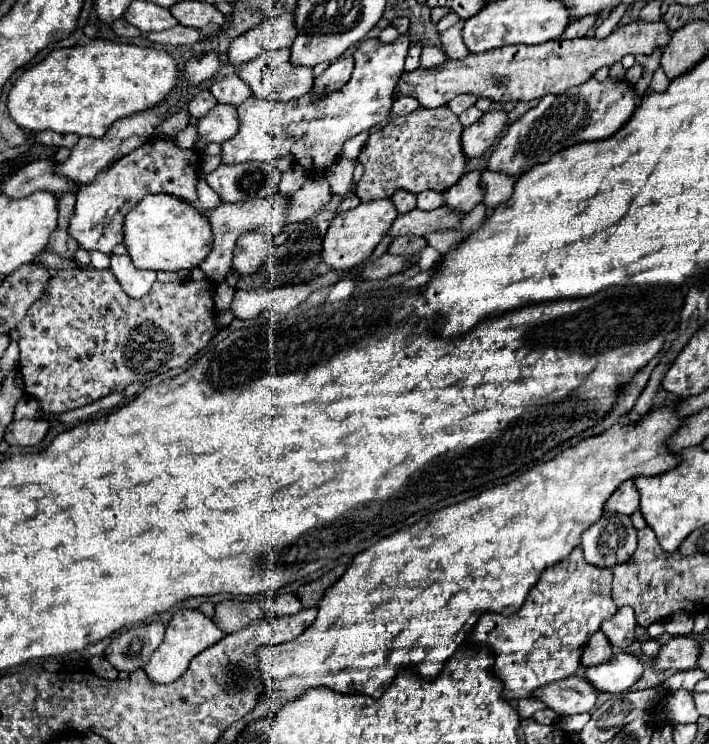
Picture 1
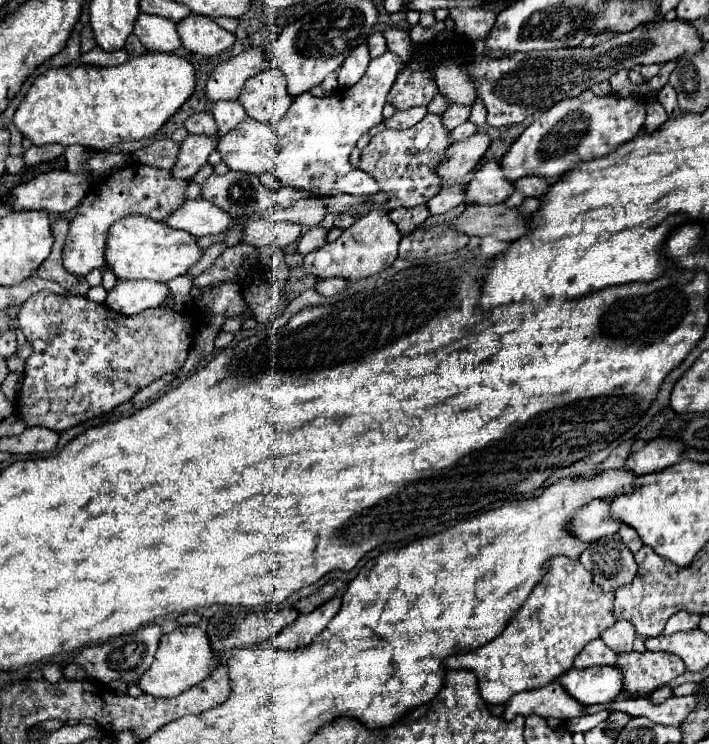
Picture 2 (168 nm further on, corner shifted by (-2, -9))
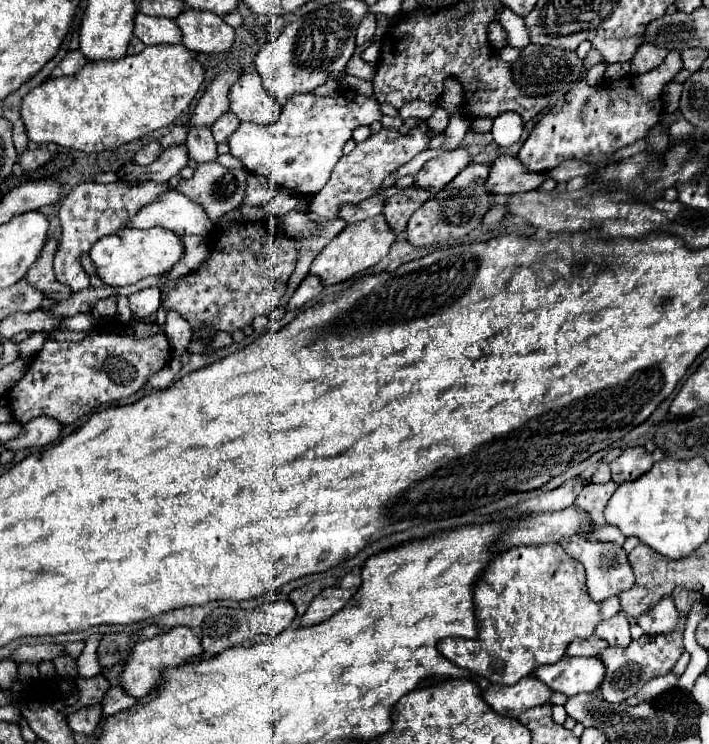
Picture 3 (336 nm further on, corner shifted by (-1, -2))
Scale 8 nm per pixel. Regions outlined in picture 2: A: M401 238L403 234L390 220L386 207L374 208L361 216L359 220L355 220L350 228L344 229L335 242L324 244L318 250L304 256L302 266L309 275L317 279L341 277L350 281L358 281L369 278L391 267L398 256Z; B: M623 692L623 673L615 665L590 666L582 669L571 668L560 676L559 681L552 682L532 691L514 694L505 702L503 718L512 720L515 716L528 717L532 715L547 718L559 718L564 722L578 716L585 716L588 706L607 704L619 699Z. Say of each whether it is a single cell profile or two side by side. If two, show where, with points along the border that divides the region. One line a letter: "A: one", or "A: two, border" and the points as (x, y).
A: one
B: two, border (559, 680), (559, 684), (586, 707)

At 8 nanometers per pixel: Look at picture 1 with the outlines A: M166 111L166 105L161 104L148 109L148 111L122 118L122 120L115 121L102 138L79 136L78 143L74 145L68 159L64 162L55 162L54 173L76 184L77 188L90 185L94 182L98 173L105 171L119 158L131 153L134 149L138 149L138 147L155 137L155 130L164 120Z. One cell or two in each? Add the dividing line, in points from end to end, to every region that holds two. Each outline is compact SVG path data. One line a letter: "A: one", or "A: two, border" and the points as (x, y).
A: one

